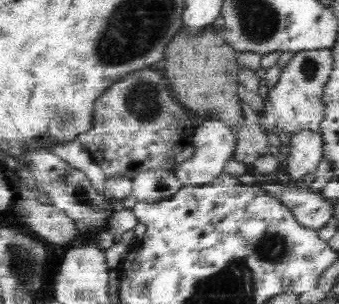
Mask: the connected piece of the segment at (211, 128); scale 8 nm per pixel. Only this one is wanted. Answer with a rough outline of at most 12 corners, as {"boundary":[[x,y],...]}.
{"boundary":[[195,127],[195,153],[177,167],[183,186],[209,183],[233,157],[236,134]]}

